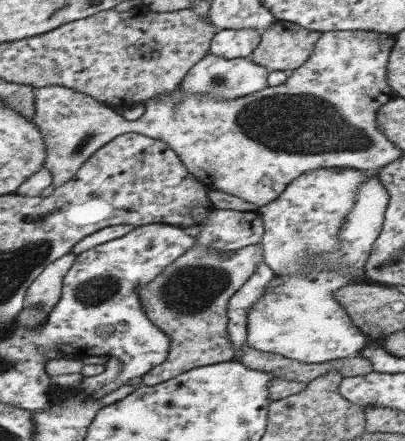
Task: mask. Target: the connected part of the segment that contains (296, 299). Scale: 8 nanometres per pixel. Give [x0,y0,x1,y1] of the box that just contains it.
[245,171,389,365]

